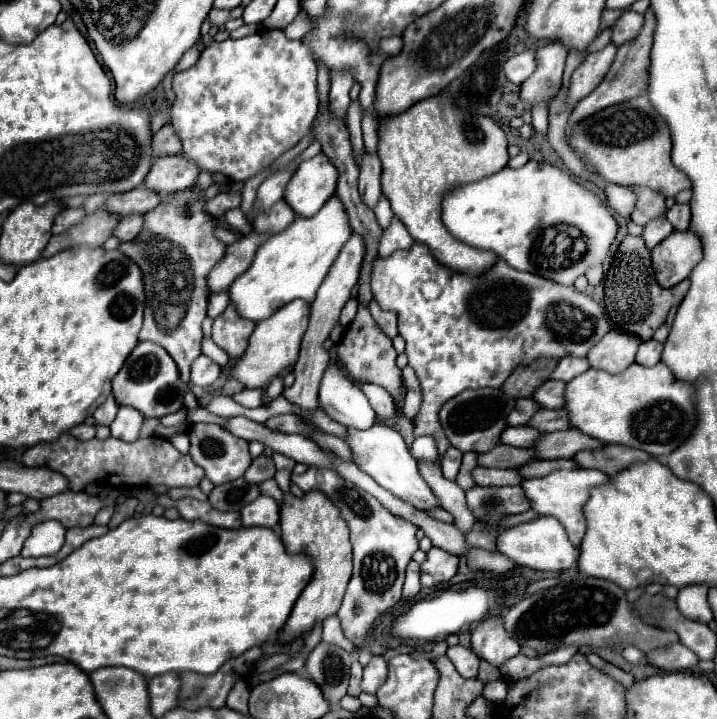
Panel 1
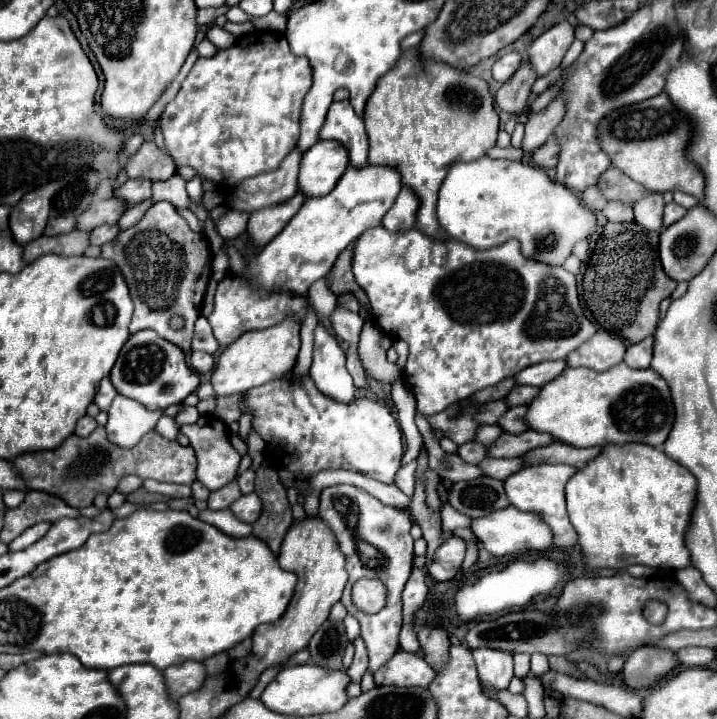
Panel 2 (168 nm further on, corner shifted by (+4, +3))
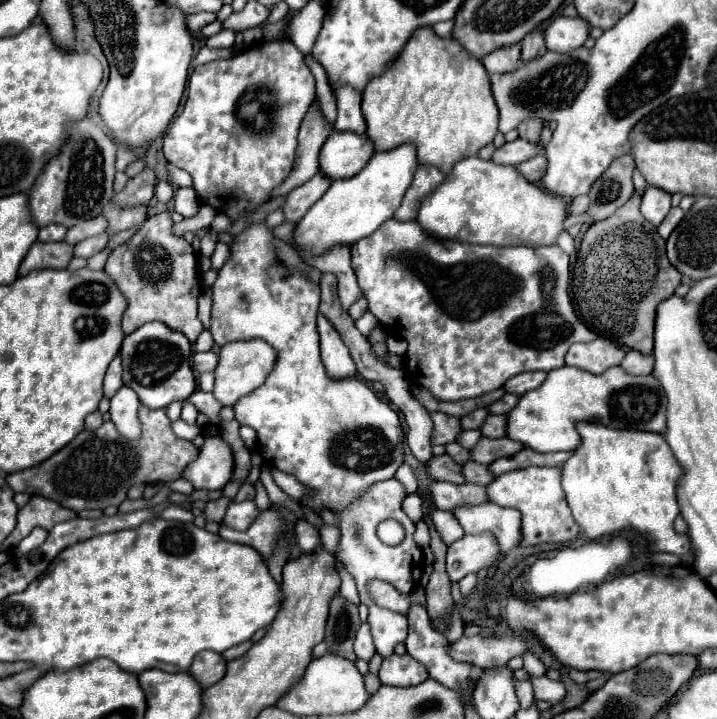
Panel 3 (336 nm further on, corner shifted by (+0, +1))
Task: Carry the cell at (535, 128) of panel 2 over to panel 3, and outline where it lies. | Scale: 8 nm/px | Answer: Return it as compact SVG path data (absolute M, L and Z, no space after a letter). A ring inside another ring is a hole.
M517 138L515 142L505 142L501 148L497 148L493 152L491 160L495 164L503 164L503 166L517 166L517 164L533 158L539 152L541 152L539 144L531 144L527 140Z

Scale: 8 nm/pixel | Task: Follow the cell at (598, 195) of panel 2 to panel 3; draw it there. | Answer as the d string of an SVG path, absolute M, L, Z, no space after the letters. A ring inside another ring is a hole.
M577 196L577 198L573 198L571 204L569 204L569 214L571 214L571 216L583 214L583 212L587 210L587 206L589 206L589 196Z

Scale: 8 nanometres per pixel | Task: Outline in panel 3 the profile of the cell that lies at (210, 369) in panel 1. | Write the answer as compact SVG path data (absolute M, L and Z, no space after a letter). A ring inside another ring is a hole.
M203 352L203 354L193 354L193 368L201 372L213 372L217 368L217 354L215 352Z

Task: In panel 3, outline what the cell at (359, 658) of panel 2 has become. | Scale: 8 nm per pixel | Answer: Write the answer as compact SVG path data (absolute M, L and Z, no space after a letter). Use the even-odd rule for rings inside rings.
M363 622L361 628L359 628L359 632L357 632L357 638L355 638L355 654L357 654L357 658L367 660L367 662L375 654L375 646L373 646L369 624L367 622Z

